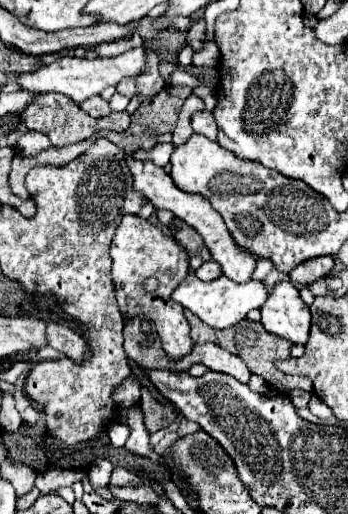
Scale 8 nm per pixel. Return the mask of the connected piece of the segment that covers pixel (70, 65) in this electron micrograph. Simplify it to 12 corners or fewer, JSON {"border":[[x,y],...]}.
{"border":[[144,48],[114,58],[58,58],[16,80],[82,104],[146,68]]}

